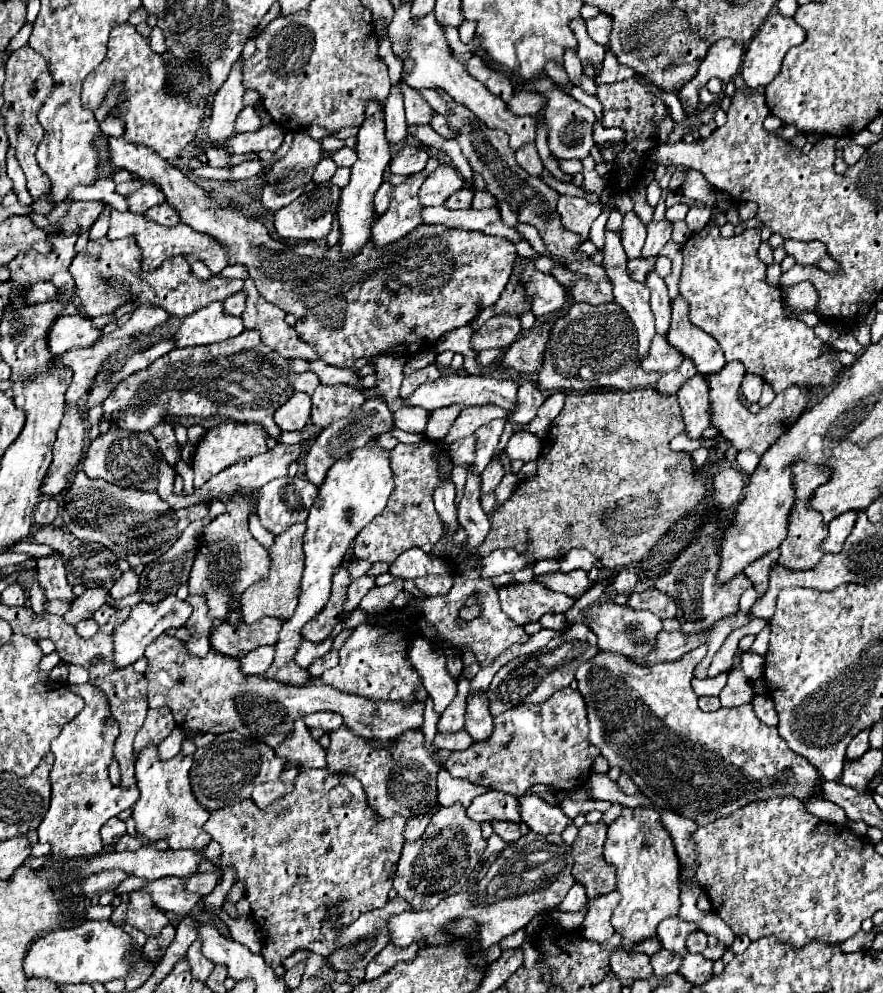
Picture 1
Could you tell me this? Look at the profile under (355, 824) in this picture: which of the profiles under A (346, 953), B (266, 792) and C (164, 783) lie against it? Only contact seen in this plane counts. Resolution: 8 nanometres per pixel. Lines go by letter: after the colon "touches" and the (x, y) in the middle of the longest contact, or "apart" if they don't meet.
A: touches (353, 922)
B: touches (274, 800)
C: touches (203, 827)

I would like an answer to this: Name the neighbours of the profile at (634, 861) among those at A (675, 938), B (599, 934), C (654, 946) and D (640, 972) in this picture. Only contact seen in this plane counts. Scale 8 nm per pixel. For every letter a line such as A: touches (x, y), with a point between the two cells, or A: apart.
A: touches (662, 920)
B: touches (613, 910)
C: touches (642, 941)
D: touches (626, 950)

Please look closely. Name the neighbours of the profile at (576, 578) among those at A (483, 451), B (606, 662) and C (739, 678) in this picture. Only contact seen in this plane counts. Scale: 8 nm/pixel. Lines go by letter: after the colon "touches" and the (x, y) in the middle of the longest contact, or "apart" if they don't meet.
A: apart
B: apart
C: apart

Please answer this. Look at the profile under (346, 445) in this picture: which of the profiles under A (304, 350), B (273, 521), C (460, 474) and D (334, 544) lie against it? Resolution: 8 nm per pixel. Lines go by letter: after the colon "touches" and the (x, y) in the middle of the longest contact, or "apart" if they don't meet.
A: apart
B: touches (310, 481)
C: apart
D: touches (343, 457)

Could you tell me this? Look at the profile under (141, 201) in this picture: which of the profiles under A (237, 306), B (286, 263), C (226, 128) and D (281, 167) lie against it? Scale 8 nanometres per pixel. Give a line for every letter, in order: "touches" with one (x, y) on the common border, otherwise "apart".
A: apart
B: touches (158, 187)
C: apart
D: apart

